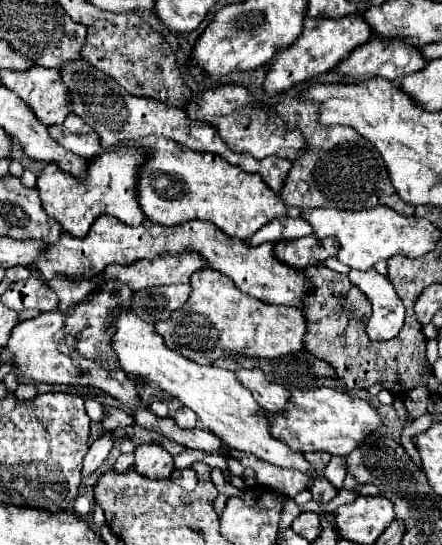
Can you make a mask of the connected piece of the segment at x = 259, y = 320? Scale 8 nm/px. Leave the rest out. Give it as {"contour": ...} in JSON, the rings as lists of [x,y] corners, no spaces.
{"contour":[[[203,268],[191,276],[191,296],[183,308],[175,310],[171,318],[165,322],[165,328],[157,328],[157,332],[165,338],[167,346],[177,348],[185,358],[197,364],[213,364],[223,354],[247,354],[261,358],[277,358],[285,354],[293,354],[303,350],[303,334],[305,334],[305,318],[295,306],[269,306],[257,298],[251,298],[235,288],[227,276],[213,268]]]}

